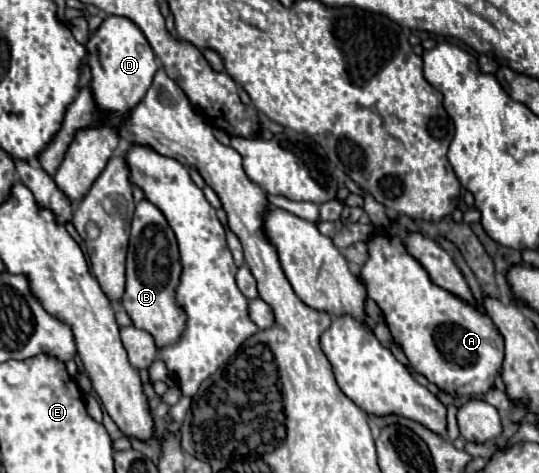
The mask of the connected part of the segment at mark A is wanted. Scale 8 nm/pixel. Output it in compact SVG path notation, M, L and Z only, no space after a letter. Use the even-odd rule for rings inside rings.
M376 234L368 240L370 258L362 266L362 278L366 282L368 296L380 306L384 320L390 328L394 342L404 350L410 364L434 382L442 392L450 396L484 396L488 390L494 388L494 378L502 372L504 362L504 338L494 326L494 322L478 310L478 306L438 288L430 278L428 272L420 266L416 258L412 258L400 238L388 240L386 234Z

